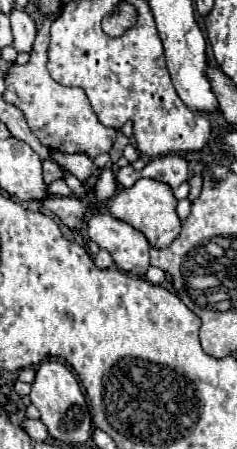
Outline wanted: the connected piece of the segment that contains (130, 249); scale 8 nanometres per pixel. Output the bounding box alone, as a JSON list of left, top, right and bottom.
[87,213,149,277]

